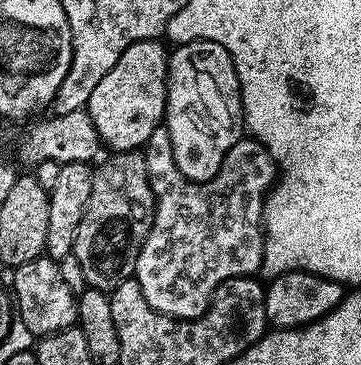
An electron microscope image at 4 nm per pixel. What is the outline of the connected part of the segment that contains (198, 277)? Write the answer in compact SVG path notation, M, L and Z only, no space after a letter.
M242 137L225 154L219 173L210 183L190 183L176 181L159 187L155 206L151 212L149 234L145 244L137 255L135 278L141 287L143 297L151 309L160 315L170 315L173 319L197 319L209 308L209 301L214 291L228 279L253 277L261 269L263 231L251 216L245 212L245 203L237 190L241 179L257 179L260 175L272 176L275 164L269 158L264 147L252 137Z

